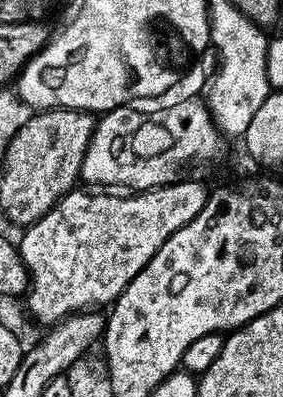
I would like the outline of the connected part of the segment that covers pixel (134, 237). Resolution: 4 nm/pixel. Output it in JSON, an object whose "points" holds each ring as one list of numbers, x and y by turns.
{"points":[[182,179,174,181,172,185,161,185,158,189,146,189,133,191,129,197,112,197,112,192,97,191,92,197,84,188,77,187,65,194,57,204,47,211,34,225,28,226,19,240,21,258,25,264,25,270,29,273,31,282,27,300,33,317,44,327,52,327,58,321,72,314,82,311,93,311,97,305,112,306,117,296,147,267,147,263,179,231,179,227,187,227,199,211,207,203,210,190,205,189,201,181,188,181]]}

